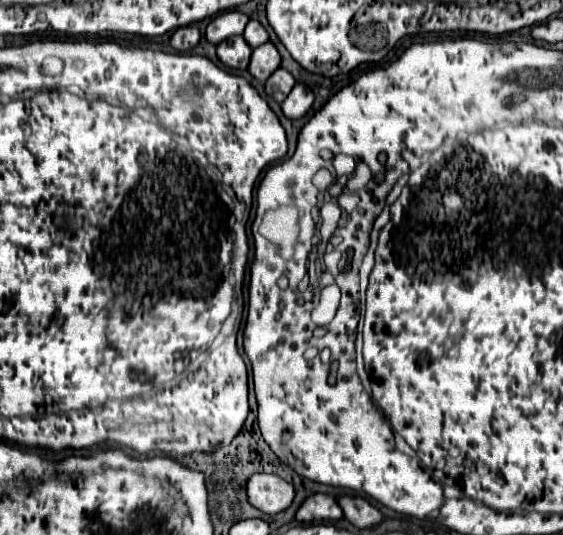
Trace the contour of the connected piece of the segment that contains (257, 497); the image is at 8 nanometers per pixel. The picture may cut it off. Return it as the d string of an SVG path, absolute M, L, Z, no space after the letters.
M269 473L251 475L245 491L247 491L249 505L257 507L261 513L267 513L267 515L275 515L287 509L295 495L291 483Z

